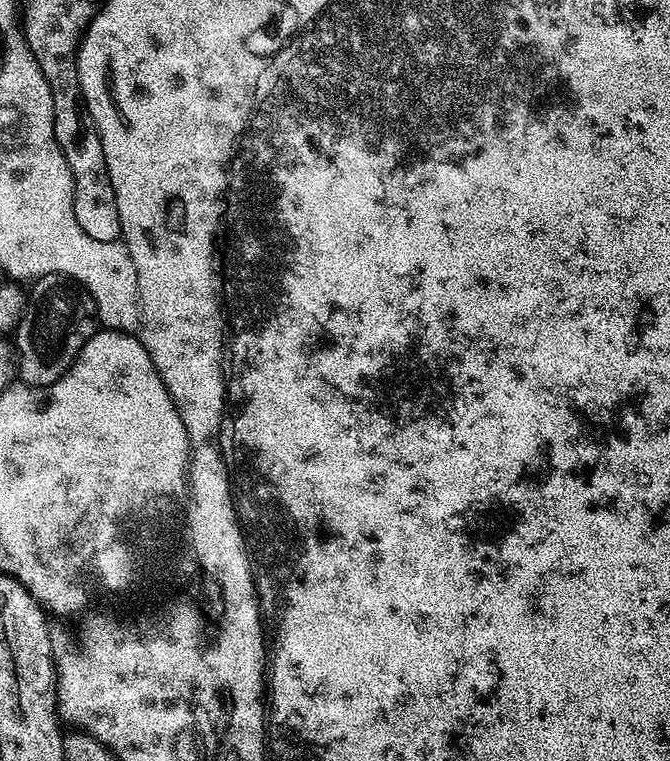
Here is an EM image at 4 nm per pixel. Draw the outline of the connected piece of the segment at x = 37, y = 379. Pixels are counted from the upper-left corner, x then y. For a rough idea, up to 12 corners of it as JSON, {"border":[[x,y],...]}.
{"border":[[39,277],[14,333],[18,376],[61,380],[98,328],[92,296]]}

